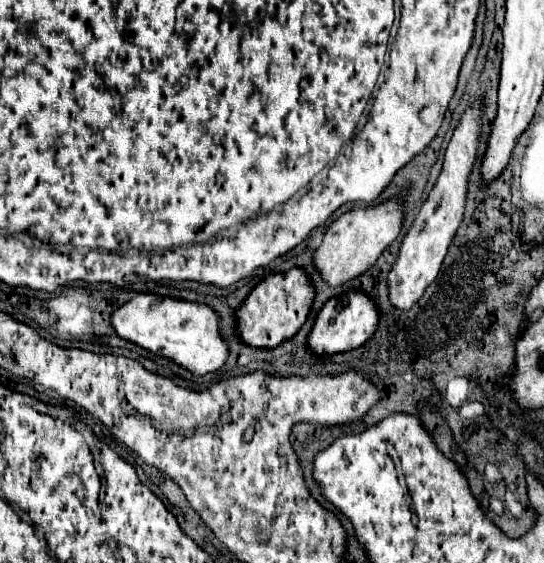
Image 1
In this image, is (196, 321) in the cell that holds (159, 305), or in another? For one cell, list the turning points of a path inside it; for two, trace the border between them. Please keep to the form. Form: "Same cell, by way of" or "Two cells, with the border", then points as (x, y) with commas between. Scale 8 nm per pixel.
Same cell, by way of (180, 306)

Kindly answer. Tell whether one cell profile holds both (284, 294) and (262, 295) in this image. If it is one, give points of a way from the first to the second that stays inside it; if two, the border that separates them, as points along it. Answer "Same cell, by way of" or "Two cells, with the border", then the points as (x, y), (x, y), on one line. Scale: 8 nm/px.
Same cell, by way of (278, 291), (268, 300)

